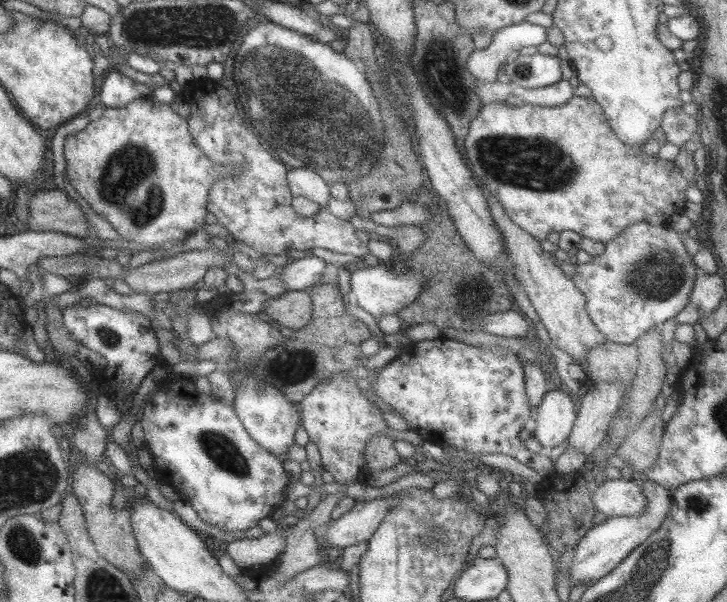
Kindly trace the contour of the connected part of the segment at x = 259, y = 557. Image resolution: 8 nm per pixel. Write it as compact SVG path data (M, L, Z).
M274 531L258 538L243 538L222 545L238 568L259 567L277 560L285 548L285 537Z

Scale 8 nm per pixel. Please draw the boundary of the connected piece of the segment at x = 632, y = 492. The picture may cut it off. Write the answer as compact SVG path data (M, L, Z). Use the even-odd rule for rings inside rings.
M622 478L602 482L592 492L590 500L595 510L608 518L635 516L643 512L647 504L640 483Z

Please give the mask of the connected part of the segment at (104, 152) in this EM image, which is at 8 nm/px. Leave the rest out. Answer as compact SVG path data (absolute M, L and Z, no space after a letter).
M146 95L140 98L135 98L122 108L106 107L101 116L95 121L89 121L85 128L72 134L67 134L63 141L63 155L65 159L64 176L69 179L69 183L77 194L93 209L98 215L103 215L105 220L118 233L123 240L135 241L143 245L157 245L162 243L173 243L187 238L191 232L195 231L199 226L205 223L208 215L206 211L206 201L208 200L208 193L210 187L215 183L215 180L221 178L228 178L228 176L236 176L240 174L240 169L235 167L235 170L215 168L215 164L203 154L203 151L195 145L191 133L187 129L187 119L179 117L169 107L169 104L160 103L156 101L152 95Z

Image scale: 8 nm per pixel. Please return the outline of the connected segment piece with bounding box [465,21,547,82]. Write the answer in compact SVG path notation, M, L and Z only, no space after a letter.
M528 21L509 24L495 30L491 43L481 50L473 49L465 59L465 70L477 81L493 82L497 80L496 72L505 61L505 56L523 46L537 46L545 41L543 26Z

